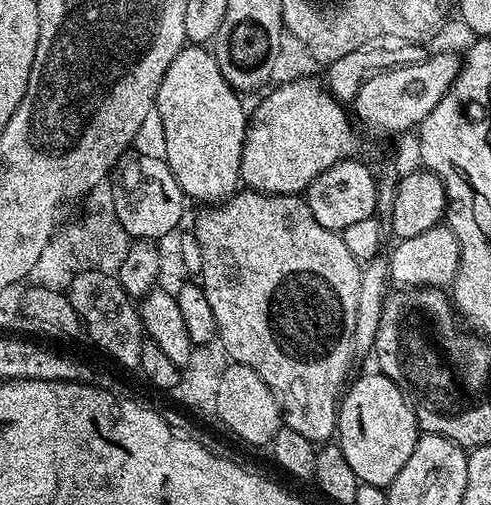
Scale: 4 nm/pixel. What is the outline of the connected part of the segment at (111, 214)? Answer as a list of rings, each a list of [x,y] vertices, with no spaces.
[[[110,183],[99,184],[92,192],[88,192],[83,206],[83,217],[68,228],[60,227],[45,250],[41,250],[41,258],[37,258],[37,266],[33,266],[29,277],[32,285],[63,290],[82,272],[118,273],[121,262],[125,262],[125,254],[129,254],[133,238],[125,226],[121,226],[121,218],[117,218],[117,206],[113,206]]]

